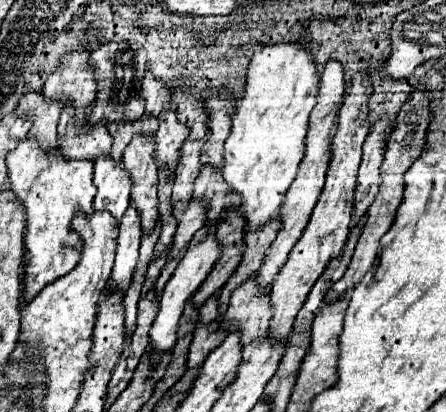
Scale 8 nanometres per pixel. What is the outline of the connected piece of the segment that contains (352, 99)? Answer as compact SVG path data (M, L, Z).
M356 74L346 100L338 114L338 126L336 134L332 138L332 150L330 150L330 164L326 172L326 184L322 188L320 200L314 206L314 212L310 216L310 222L302 234L302 238L292 248L286 264L280 268L278 276L274 278L270 286L270 308L272 318L268 326L268 336L276 342L282 338L288 338L292 332L294 318L298 310L302 308L310 288L320 278L324 268L328 266L330 258L338 258L342 254L344 242L350 232L350 218L352 218L352 200L354 200L354 188L356 188L356 174L362 158L362 144L368 134L368 122L366 122L366 100L372 92L370 78L366 74Z

